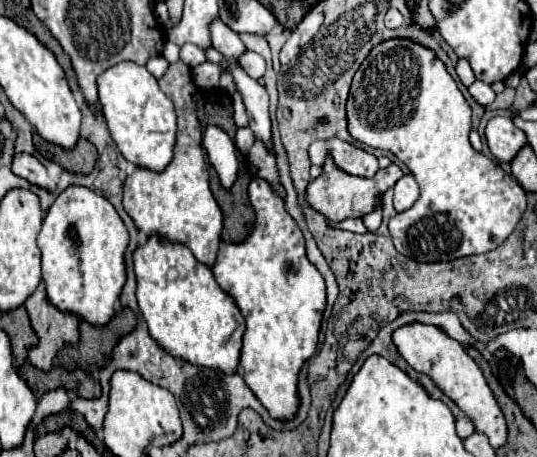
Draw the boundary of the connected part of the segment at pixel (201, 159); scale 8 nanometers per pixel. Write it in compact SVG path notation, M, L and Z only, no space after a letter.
M182 61L172 63L166 75L158 81L158 85L174 103L178 115L174 159L162 173L136 169L132 175L128 175L124 183L124 211L132 217L136 227L142 233L146 233L146 237L158 235L162 241L182 243L194 253L198 263L212 267L220 245L222 211L208 187L210 165L202 149L202 127L198 123L196 103L194 103L194 93L198 89L192 81L190 67Z

